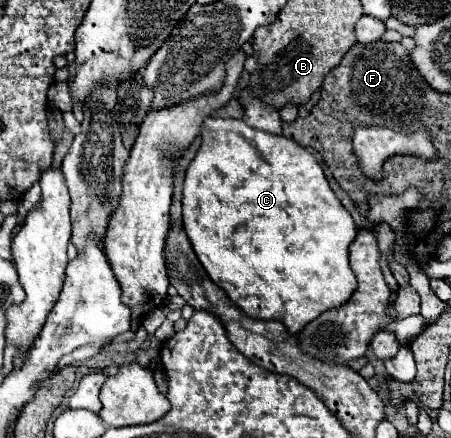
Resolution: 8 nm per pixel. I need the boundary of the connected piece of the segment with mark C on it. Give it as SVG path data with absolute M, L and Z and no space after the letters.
M206 117L202 123L202 145L196 153L196 157L192 159L192 163L186 169L186 179L184 179L184 197L182 197L182 215L184 215L184 231L192 243L192 249L196 253L196 257L200 259L202 267L206 269L206 273L210 275L210 279L222 287L228 297L240 307L244 309L246 315L254 317L254 319L264 319L264 321L282 321L286 325L286 329L294 335L302 329L304 323L316 319L320 313L342 305L348 301L348 297L354 293L356 289L356 277L348 265L348 247L356 237L356 225L350 217L350 213L344 209L344 205L338 201L338 197L334 195L334 191L330 189L324 171L320 167L320 163L316 161L316 157L296 145L296 141L284 137L284 135L272 135L266 131L258 131L252 129L250 125L246 125L242 119L222 119L222 117Z

